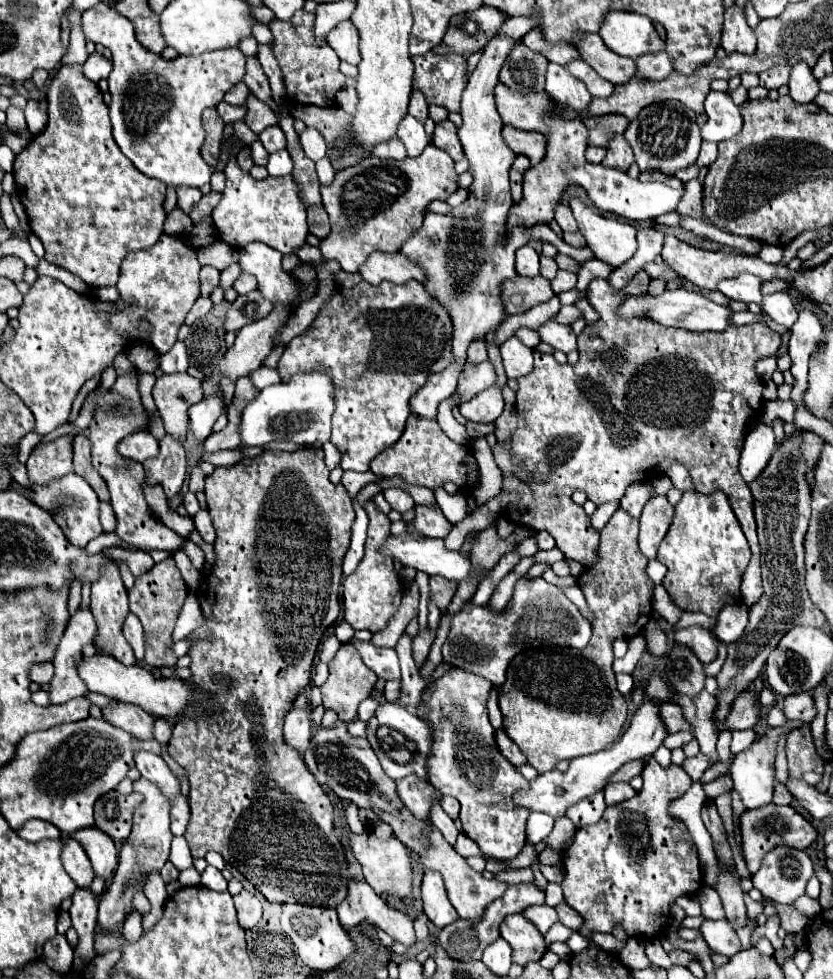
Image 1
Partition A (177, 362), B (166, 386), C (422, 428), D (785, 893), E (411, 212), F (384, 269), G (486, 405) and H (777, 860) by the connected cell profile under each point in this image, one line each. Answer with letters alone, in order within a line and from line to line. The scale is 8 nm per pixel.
A
B
C
D H
E
F
G

